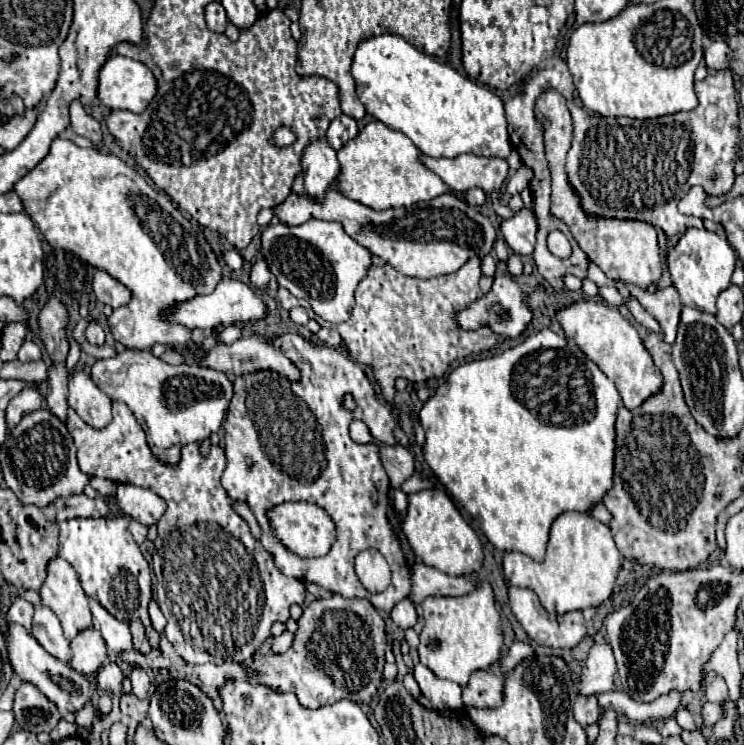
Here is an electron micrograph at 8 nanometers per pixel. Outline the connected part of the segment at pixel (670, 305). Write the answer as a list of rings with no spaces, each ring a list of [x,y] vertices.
[[[624,282],[624,286],[628,288],[630,296],[636,298],[660,322],[664,342],[674,344],[676,328],[678,328],[680,312],[682,312],[682,304],[680,304],[676,288],[668,286],[668,288],[660,288],[656,292],[648,292],[648,290],[644,290],[636,284],[628,284],[628,282]]]

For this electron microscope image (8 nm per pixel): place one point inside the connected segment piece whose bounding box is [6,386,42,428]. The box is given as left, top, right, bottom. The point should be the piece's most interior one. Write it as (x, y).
(30, 399)

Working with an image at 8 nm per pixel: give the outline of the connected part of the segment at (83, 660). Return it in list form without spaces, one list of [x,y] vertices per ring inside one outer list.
[[[94,626],[80,630],[70,646],[72,646],[72,658],[68,664],[82,674],[96,672],[108,658],[104,638]]]

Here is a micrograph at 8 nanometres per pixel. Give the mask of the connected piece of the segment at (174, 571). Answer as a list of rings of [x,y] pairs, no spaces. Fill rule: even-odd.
[[[120,402],[112,404],[112,412],[114,412],[114,420],[106,428],[94,430],[86,422],[82,422],[82,418],[78,418],[78,414],[72,408],[68,408],[66,426],[78,448],[78,464],[84,474],[108,478],[114,482],[130,482],[148,488],[156,492],[160,498],[164,498],[168,506],[164,516],[156,524],[158,538],[154,542],[158,550],[154,560],[162,562],[162,566],[160,568],[154,566],[154,570],[162,572],[156,584],[156,598],[166,618],[164,638],[188,664],[206,664],[206,662],[250,664],[254,652],[264,644],[266,638],[270,638],[272,624],[278,620],[286,622],[290,618],[288,612],[290,606],[304,602],[306,596],[304,584],[276,570],[274,558],[250,534],[248,524],[236,514],[234,500],[220,484],[220,476],[226,466],[224,450],[220,446],[210,448],[208,458],[202,458],[198,452],[198,444],[190,444],[186,446],[186,450],[182,450],[182,458],[176,468],[162,466],[160,462],[156,462],[154,454],[150,452],[146,444],[146,434],[138,426],[138,422],[134,422],[134,414],[130,414],[130,410],[126,410],[126,406],[122,406]]]

